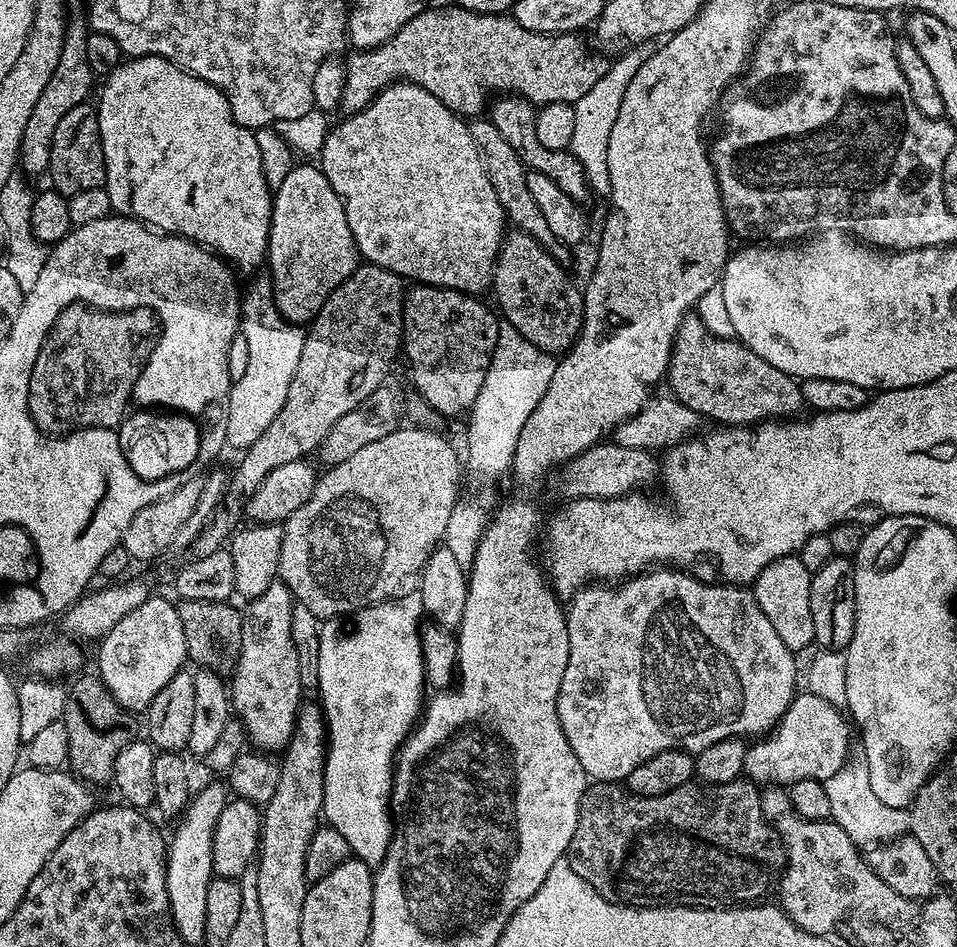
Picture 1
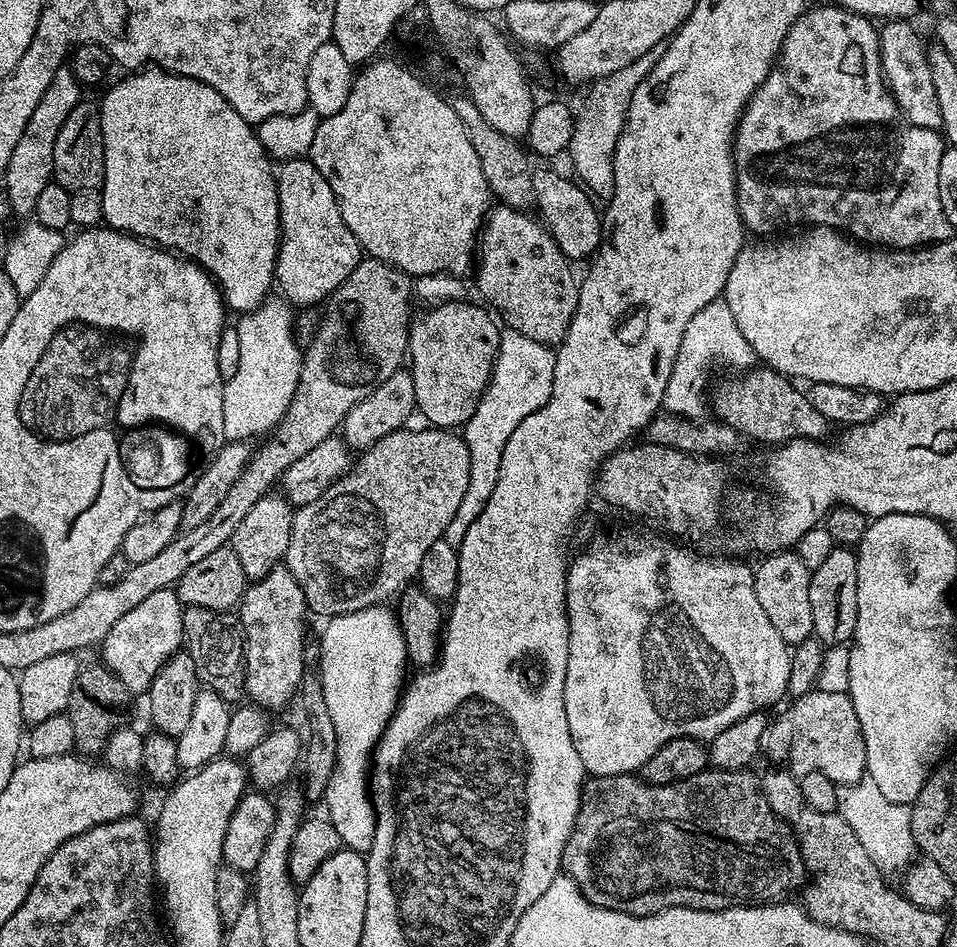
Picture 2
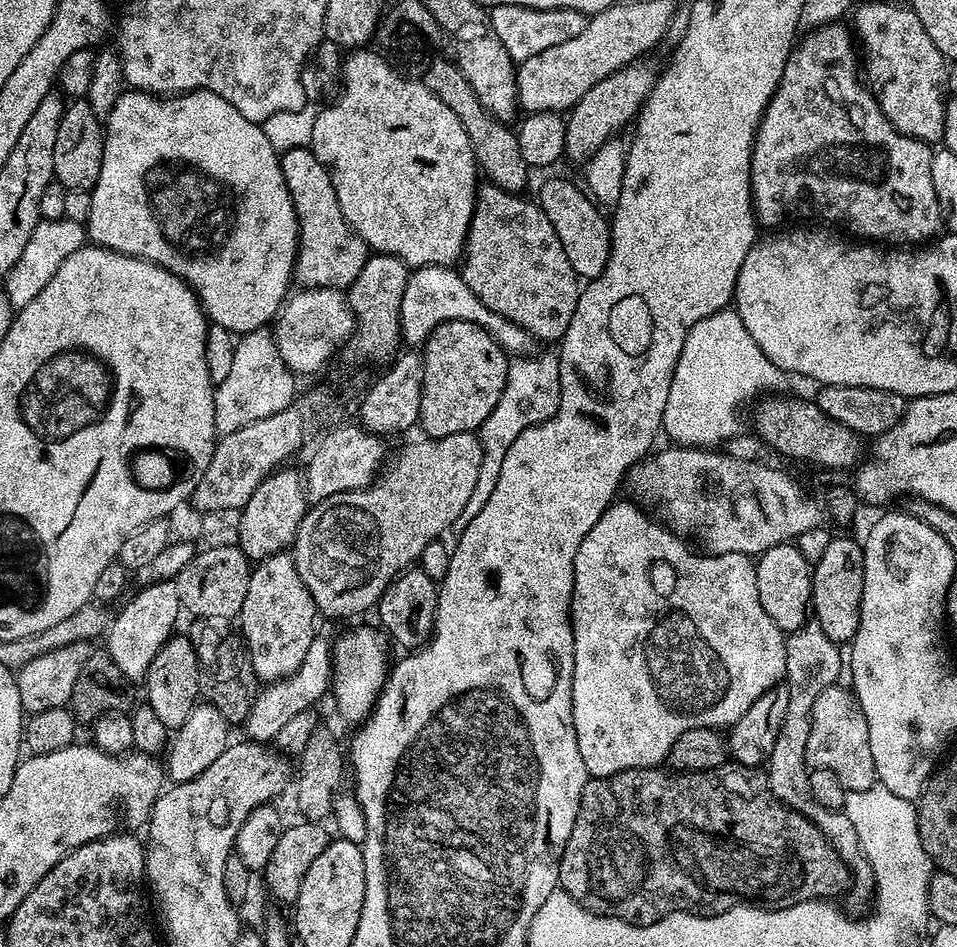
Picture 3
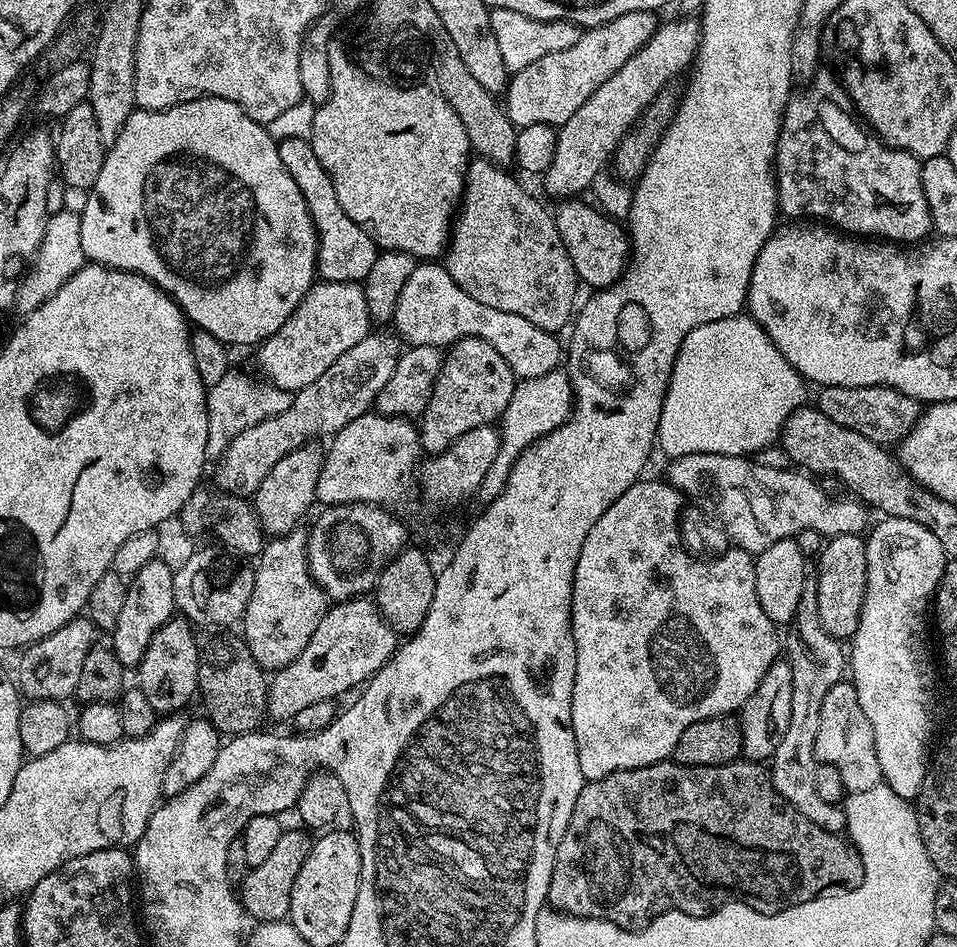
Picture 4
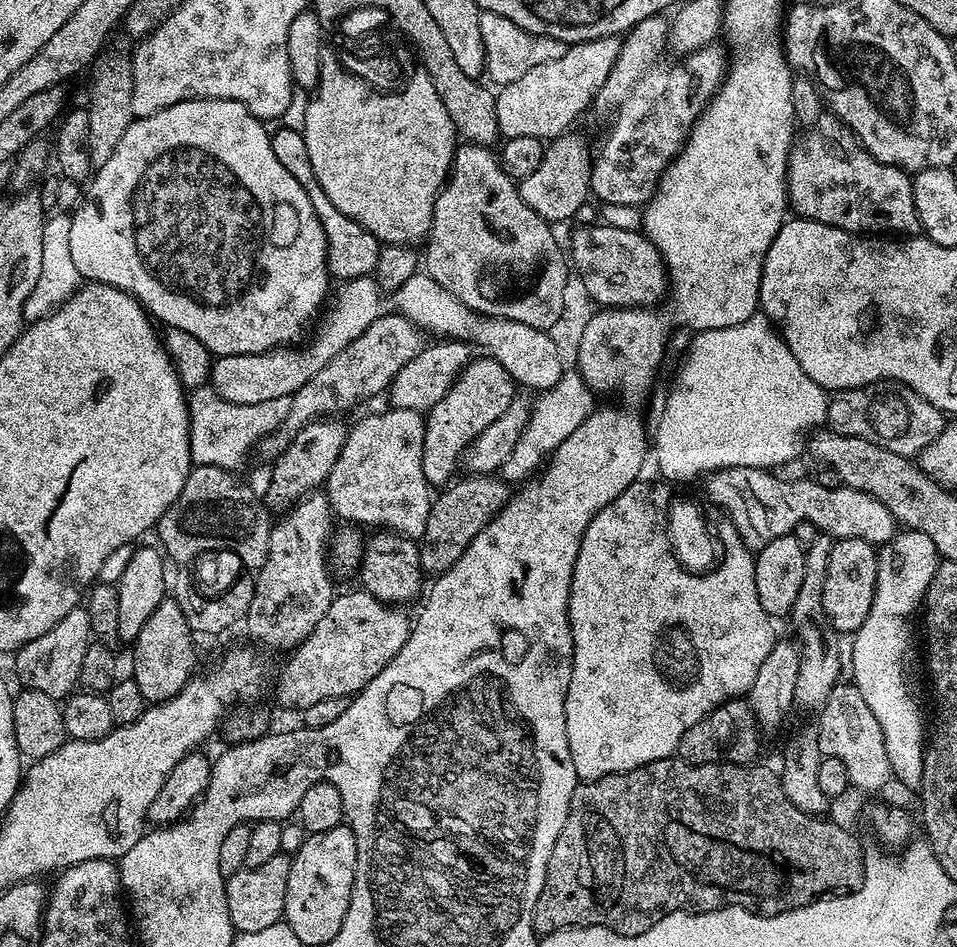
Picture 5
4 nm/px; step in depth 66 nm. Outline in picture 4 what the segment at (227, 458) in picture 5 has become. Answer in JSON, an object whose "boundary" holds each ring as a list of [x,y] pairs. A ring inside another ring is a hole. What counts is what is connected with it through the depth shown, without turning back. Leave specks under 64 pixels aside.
{"boundary":[[[229,373],[218,382],[218,386],[207,389],[206,403],[208,405],[208,454],[218,458],[230,446],[230,442],[242,430],[254,426],[271,416],[282,414],[292,404],[293,393],[276,388],[269,382],[255,384],[248,376],[238,376]]]}

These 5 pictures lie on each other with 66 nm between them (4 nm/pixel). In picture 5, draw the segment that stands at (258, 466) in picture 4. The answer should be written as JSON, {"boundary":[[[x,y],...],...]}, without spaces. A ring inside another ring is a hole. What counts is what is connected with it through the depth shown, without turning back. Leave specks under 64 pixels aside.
{"boundary":[[[381,314],[376,321],[370,323],[369,329],[363,331],[362,334],[358,336],[358,338],[354,339],[354,342],[350,342],[348,346],[344,350],[342,350],[341,353],[338,353],[334,359],[329,362],[328,365],[322,367],[322,370],[318,372],[318,374],[314,375],[314,378],[311,378],[304,386],[302,386],[301,389],[297,390],[294,396],[291,397],[290,400],[290,407],[288,409],[288,413],[286,414],[286,418],[282,421],[280,424],[280,427],[276,429],[275,432],[273,432],[270,436],[267,437],[263,441],[262,448],[264,446],[265,450],[268,452],[272,452],[271,454],[279,454],[286,450],[286,446],[288,443],[294,439],[296,435],[299,434],[299,432],[304,429],[304,427],[307,426],[307,424],[312,423],[314,420],[319,420],[321,418],[332,418],[335,417],[337,414],[344,414],[340,412],[348,412],[351,410],[352,407],[355,406],[355,404],[360,404],[363,402],[363,400],[368,400],[371,398],[371,396],[376,396],[379,394],[387,393],[388,386],[391,384],[392,379],[396,377],[398,374],[398,370],[402,370],[402,366],[406,366],[406,362],[410,362],[410,358],[414,358],[417,356],[420,351],[424,349],[426,346],[426,338],[425,333],[421,331],[421,328],[418,327],[418,325],[415,325],[414,322],[407,320],[406,317],[399,315],[399,314],[391,314],[392,316],[387,316],[387,314]]]}

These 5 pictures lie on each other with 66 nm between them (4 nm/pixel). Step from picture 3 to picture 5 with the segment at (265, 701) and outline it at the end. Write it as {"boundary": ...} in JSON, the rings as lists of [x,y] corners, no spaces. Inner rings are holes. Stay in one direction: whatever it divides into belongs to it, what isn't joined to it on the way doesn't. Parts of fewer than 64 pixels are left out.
{"boundary":[[[355,590],[337,595],[318,626],[291,653],[276,684],[276,696],[284,708],[303,710],[326,698],[356,695],[406,646],[410,616],[400,606],[389,606],[369,592]]]}

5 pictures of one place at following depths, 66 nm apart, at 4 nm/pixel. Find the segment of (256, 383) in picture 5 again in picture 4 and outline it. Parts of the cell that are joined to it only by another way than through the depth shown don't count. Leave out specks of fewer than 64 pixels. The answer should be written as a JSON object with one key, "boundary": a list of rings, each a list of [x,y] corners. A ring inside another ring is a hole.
{"boundary":[[[319,281],[300,300],[290,318],[259,345],[258,364],[269,383],[295,393],[320,378],[352,346],[368,336],[372,319],[359,283]]]}

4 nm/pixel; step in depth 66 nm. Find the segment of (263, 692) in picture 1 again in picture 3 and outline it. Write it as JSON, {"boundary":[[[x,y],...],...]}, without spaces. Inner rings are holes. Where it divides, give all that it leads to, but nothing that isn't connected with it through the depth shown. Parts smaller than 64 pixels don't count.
{"boundary":[[[279,552],[253,567],[238,617],[238,632],[247,647],[257,681],[285,680],[302,666],[310,642],[318,635],[316,620],[316,603],[310,598],[310,590],[306,590],[306,582],[302,582],[291,554]]]}

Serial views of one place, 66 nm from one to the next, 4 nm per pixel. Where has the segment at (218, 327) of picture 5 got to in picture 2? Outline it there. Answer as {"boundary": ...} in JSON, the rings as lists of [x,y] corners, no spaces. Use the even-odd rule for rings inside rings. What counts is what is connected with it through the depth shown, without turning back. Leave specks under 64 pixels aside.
{"boundary":[[[155,66],[149,67],[147,70],[136,70],[125,76],[128,77],[126,77],[125,80],[118,81],[117,84],[105,94],[104,100],[101,99],[99,101],[100,117],[102,118],[102,138],[104,139],[104,183],[100,185],[98,191],[102,198],[103,223],[109,228],[116,229],[117,232],[126,232],[130,236],[143,238],[145,241],[151,242],[153,245],[159,246],[169,252],[174,252],[187,259],[196,261],[196,263],[199,264],[201,268],[205,268],[205,270],[211,274],[213,280],[219,284],[220,295],[223,296],[225,305],[227,305],[231,311],[233,308],[236,314],[255,312],[265,300],[269,299],[271,292],[268,291],[274,288],[276,256],[280,253],[280,185],[269,152],[264,148],[257,136],[257,129],[249,124],[247,120],[244,120],[242,114],[238,114],[238,110],[234,110],[234,106],[230,106],[230,102],[226,102],[226,98],[222,98],[222,94],[218,94],[218,90],[214,90],[214,86],[206,86],[206,82],[198,82],[189,76],[175,76],[173,72],[165,72]]]}

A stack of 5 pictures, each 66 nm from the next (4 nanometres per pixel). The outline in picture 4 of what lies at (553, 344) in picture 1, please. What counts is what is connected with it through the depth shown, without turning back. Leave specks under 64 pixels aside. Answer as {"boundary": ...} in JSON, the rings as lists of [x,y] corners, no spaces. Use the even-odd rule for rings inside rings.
{"boundary":[[[473,159],[464,173],[464,194],[442,264],[471,298],[518,314],[556,334],[559,328],[567,329],[573,319],[578,281],[570,254],[562,246],[556,217],[544,209],[545,201],[537,196],[531,196],[501,165]]]}

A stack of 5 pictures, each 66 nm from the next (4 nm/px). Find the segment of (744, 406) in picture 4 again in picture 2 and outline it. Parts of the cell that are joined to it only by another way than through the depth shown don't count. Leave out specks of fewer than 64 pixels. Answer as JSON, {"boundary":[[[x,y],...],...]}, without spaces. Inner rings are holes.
{"boundary":[[[722,298],[710,302],[710,306],[698,310],[698,314],[690,318],[690,326],[686,326],[674,370],[670,374],[670,382],[666,382],[663,409],[674,417],[703,421],[710,408],[708,375],[715,368],[748,370],[756,363],[756,351],[750,346],[750,342],[746,342],[746,338],[742,338],[742,330],[738,330],[738,322],[734,322],[730,306]]]}

